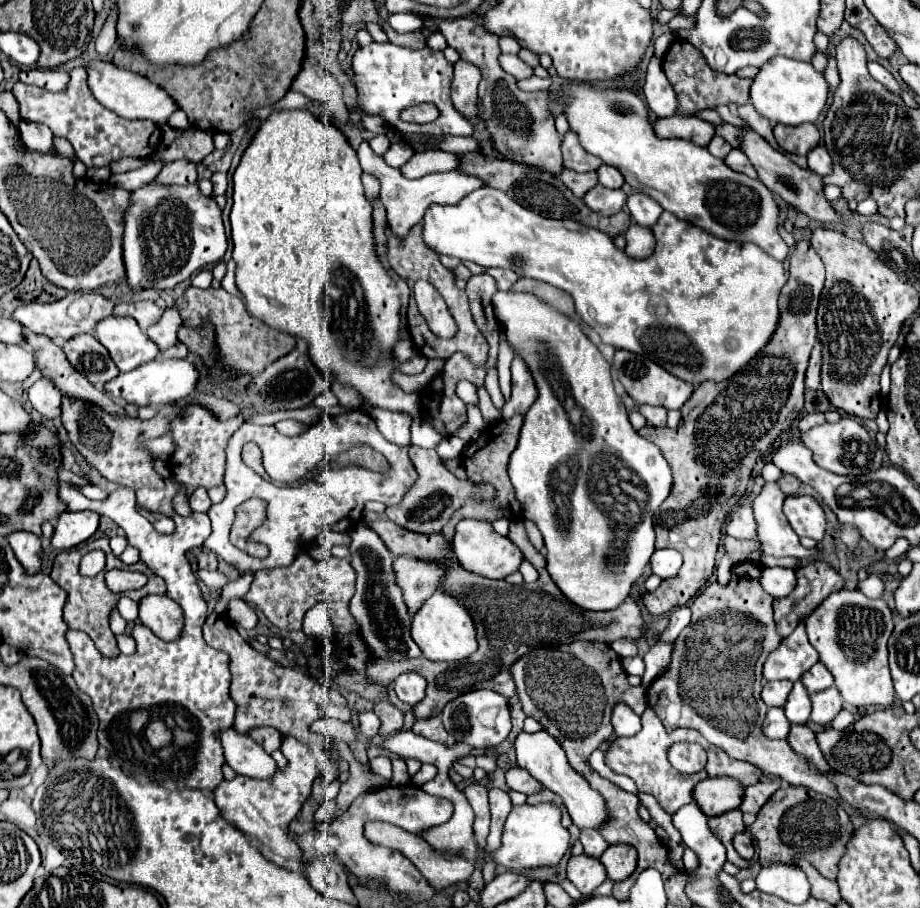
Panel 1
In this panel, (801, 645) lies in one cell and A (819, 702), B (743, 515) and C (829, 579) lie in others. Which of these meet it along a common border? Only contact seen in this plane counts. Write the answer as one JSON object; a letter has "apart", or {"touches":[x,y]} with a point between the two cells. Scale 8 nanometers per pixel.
{"A":"apart","B":"apart","C":{"touches":[794,629]}}

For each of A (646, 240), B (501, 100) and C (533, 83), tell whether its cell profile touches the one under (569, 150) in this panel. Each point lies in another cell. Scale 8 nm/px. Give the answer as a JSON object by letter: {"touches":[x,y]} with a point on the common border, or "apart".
{"A":"apart","B":{"touches":[561,153]},"C":"apart"}

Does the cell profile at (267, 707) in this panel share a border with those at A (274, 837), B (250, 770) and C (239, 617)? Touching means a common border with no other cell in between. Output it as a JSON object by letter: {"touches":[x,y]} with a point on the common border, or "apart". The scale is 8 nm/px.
{"A":{"touches":[300,741]},"B":{"touches":[240,732]},"C":{"touches":[229,619]}}

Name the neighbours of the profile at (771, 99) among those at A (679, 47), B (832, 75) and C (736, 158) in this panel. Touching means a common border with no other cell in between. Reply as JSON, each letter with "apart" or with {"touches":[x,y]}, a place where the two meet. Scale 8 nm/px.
{"A":{"touches":[749,89]},"B":{"touches":[826,81]},"C":"apart"}

